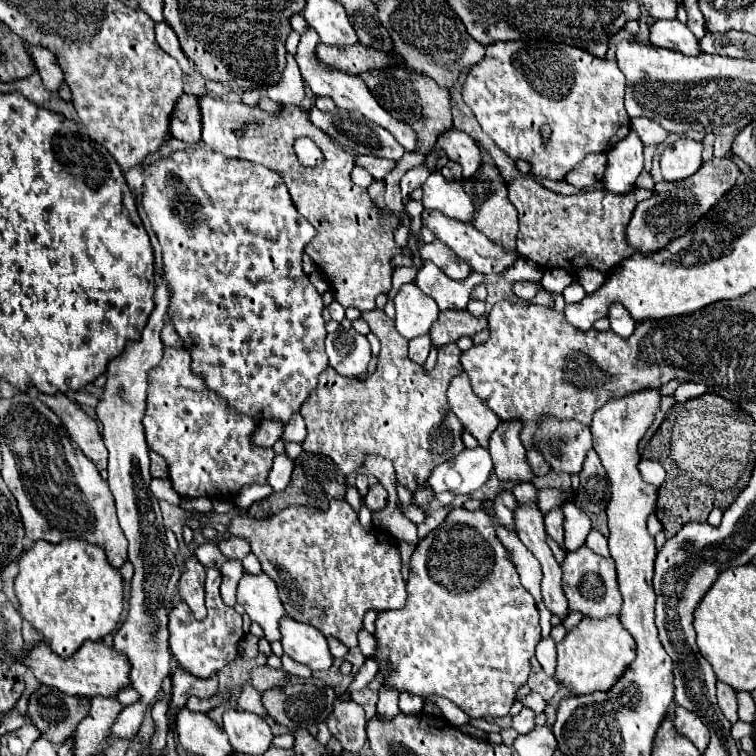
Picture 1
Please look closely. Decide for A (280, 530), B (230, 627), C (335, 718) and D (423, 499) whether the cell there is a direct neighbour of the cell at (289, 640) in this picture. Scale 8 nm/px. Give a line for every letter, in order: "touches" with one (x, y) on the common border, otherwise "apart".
A: touches (307, 624)
B: apart
C: apart
D: apart

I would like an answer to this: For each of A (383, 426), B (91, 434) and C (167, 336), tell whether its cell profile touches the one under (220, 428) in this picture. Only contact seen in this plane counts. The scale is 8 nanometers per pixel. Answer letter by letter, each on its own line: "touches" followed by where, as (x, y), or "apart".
A: apart
B: apart
C: touches (174, 347)

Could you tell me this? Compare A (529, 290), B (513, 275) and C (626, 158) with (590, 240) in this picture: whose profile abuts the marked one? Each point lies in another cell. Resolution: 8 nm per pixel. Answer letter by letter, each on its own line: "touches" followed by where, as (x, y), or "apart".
A: apart
B: touches (532, 261)
C: touches (618, 193)

